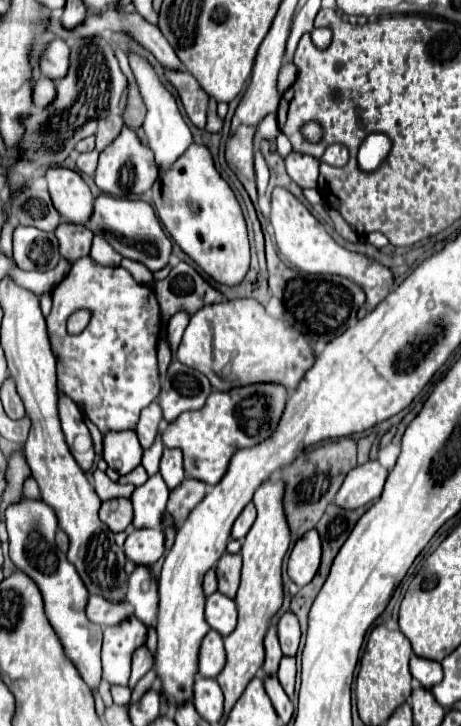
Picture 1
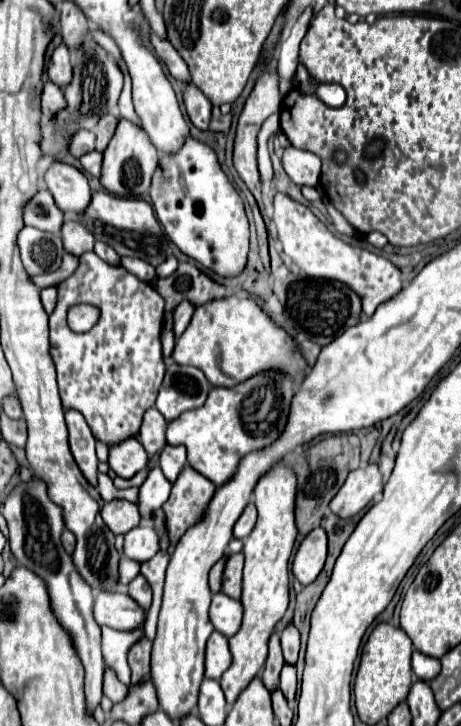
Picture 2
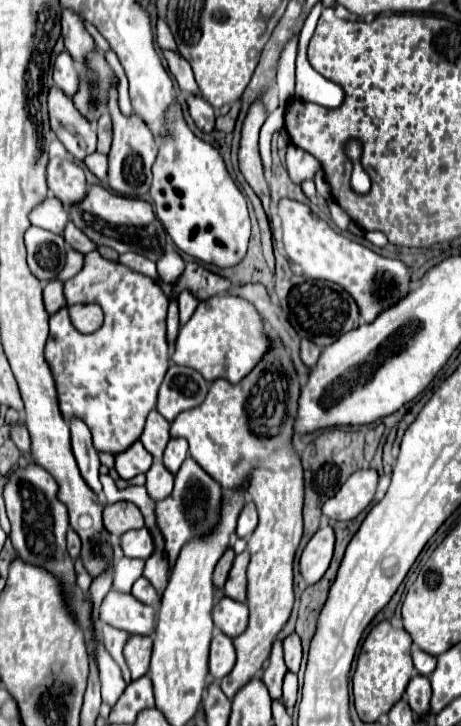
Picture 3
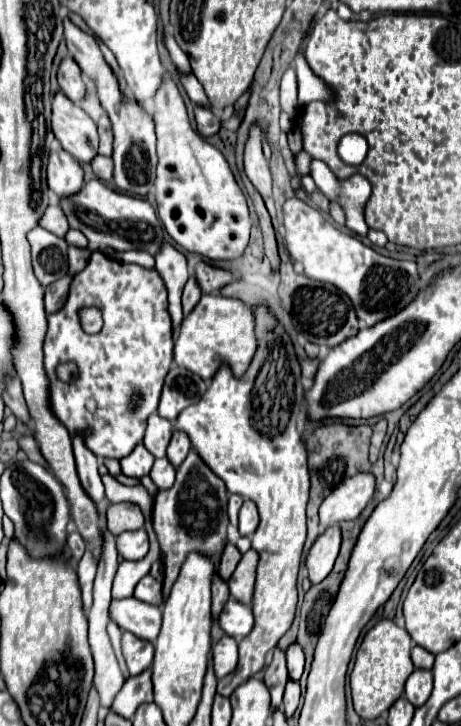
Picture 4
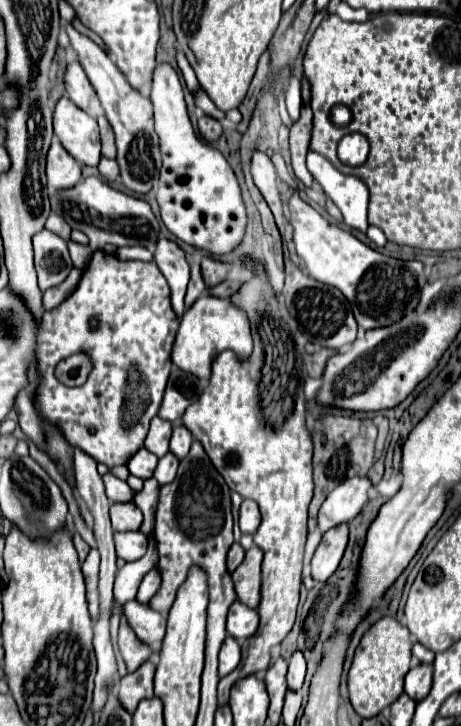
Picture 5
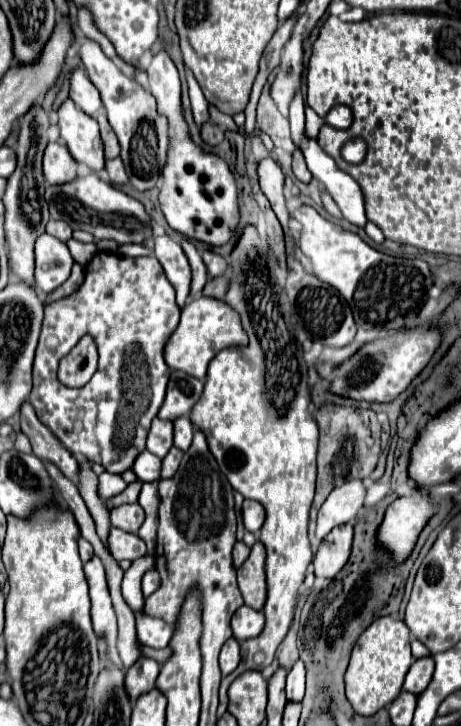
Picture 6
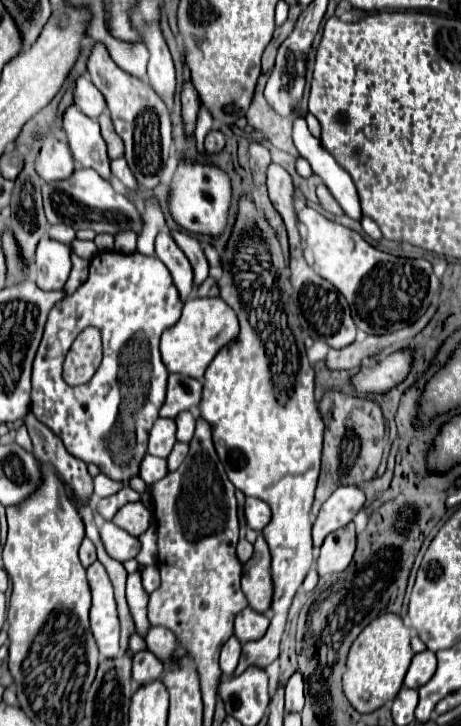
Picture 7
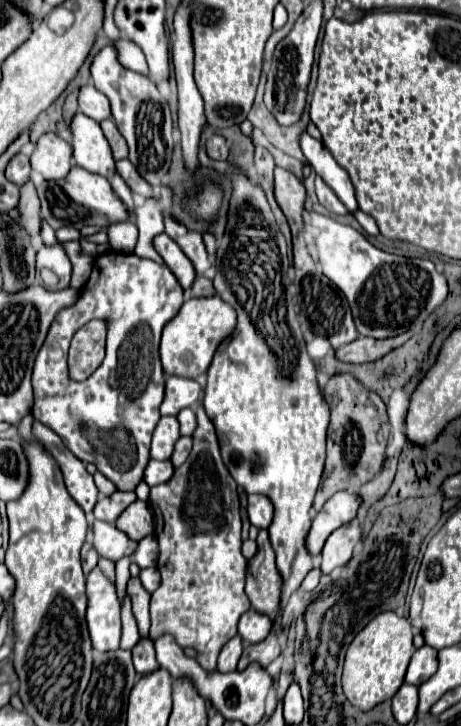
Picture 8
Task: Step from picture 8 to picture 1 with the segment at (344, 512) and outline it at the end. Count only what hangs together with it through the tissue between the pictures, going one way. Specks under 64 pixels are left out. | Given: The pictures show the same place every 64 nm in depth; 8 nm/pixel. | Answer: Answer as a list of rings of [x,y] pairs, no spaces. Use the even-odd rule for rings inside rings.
[[[370,460],[364,466],[356,466],[352,472],[348,472],[342,488],[334,498],[334,504],[342,510],[356,510],[366,506],[382,494],[386,476],[388,472],[376,460]]]

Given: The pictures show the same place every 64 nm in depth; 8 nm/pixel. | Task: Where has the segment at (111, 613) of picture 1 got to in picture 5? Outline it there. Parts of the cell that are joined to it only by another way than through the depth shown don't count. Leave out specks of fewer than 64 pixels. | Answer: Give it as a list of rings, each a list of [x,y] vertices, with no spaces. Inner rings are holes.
[[[136,600],[132,602],[126,602],[124,604],[124,614],[130,622],[130,626],[134,628],[136,636],[152,646],[154,644],[160,644],[166,636],[166,618],[160,614],[160,612],[154,612],[152,608],[148,608],[148,604],[140,604]]]

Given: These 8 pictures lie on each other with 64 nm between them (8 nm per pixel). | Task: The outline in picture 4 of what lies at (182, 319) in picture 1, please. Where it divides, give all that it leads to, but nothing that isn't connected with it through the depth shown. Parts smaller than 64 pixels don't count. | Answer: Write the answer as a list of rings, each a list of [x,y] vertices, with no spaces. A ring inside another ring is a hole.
[[[190,276],[190,280],[188,280],[186,286],[184,286],[184,294],[182,294],[182,308],[184,308],[184,316],[186,316],[186,314],[188,314],[188,312],[198,304],[200,296],[202,296],[200,286],[198,286],[196,278]]]

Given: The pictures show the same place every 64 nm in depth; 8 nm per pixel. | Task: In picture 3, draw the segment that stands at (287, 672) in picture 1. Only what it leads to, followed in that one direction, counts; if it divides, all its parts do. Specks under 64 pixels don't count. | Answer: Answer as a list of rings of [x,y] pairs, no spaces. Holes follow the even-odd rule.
[[[288,672],[286,678],[284,678],[284,696],[282,696],[282,702],[290,710],[290,708],[294,708],[296,698],[298,698],[298,678],[296,678],[296,674]]]

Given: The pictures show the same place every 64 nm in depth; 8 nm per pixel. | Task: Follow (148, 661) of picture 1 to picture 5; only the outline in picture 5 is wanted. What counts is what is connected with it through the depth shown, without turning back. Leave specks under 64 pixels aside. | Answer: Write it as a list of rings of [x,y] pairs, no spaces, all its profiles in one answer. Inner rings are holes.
[[[114,600],[114,612],[120,616],[120,632],[118,632],[118,648],[120,654],[126,662],[128,672],[134,672],[142,662],[150,660],[152,656],[152,648],[148,648],[146,644],[142,644],[136,634],[132,632],[128,620],[124,620],[124,606],[120,602]]]

